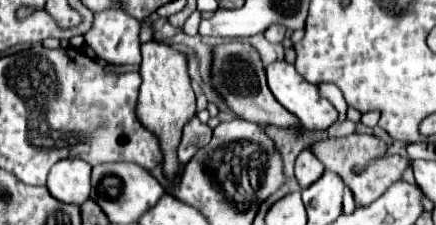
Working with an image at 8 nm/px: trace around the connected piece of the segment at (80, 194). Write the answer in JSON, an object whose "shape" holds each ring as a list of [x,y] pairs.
{"shape":[[[78,158],[60,160],[50,170],[46,188],[56,200],[64,204],[82,206],[90,196],[90,172],[92,166],[86,164],[84,160]]]}

